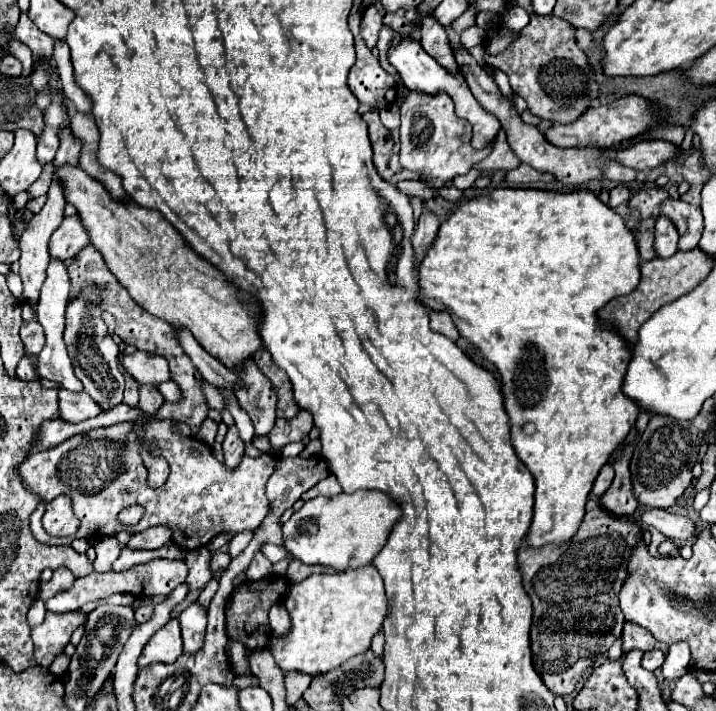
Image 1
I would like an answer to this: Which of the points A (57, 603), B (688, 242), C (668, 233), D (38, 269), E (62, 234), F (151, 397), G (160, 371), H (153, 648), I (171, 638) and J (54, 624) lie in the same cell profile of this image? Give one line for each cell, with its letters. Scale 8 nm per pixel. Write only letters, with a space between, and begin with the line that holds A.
A
B
C
D
E
F
G
H I
J

